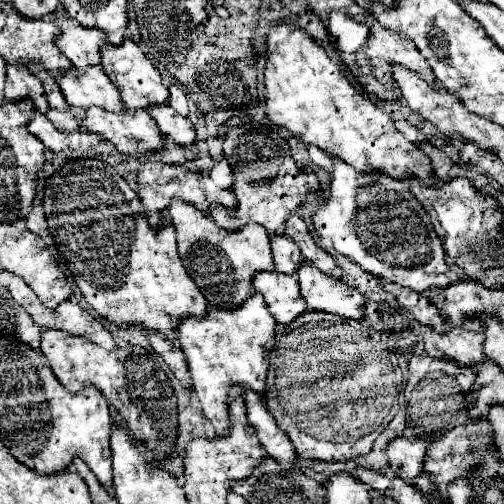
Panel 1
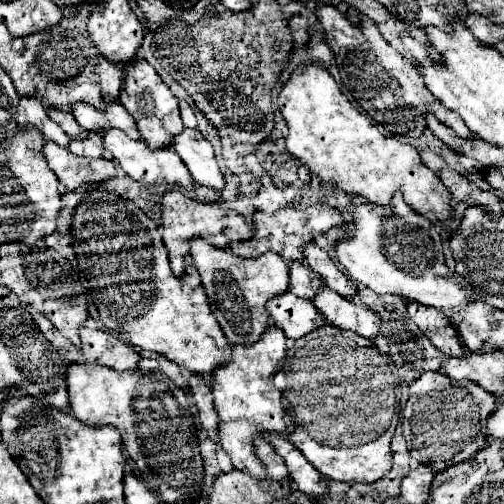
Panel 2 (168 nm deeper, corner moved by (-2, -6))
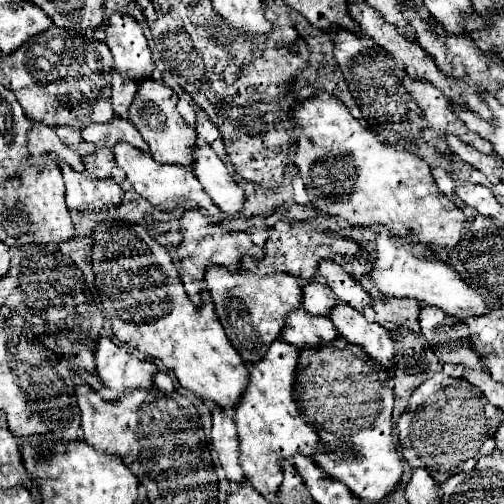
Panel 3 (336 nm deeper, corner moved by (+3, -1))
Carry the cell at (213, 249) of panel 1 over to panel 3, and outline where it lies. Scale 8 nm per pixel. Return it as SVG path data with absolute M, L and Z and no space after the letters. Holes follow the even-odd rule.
M213 265L213 269L209 269L209 273L205 275L205 289L213 297L215 311L231 345L247 363L257 363L265 357L271 343L281 337L281 331L287 323L287 315L299 309L303 303L301 281L285 273L259 277L247 271L229 273L227 269L217 269L217 265Z

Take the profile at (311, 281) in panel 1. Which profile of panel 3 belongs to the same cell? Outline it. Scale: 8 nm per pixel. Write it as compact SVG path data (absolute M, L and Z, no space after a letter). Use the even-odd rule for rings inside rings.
M345 303L333 309L331 321L345 341L359 345L369 357L373 357L373 361L381 365L381 369L387 371L395 365L393 341L385 327L379 323L369 323L361 313L349 309Z

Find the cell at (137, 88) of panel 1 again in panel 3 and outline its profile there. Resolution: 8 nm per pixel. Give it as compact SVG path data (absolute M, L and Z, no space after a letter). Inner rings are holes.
M149 79L149 81L141 81L139 83L139 91L137 97L131 105L131 123L139 129L139 133L143 135L143 139L147 141L149 149L151 149L151 157L165 165L183 165L183 167L191 167L193 165L193 149L197 143L197 133L191 125L187 125L183 121L183 117L179 115L179 111L175 109L179 97L177 93L167 87L161 81Z

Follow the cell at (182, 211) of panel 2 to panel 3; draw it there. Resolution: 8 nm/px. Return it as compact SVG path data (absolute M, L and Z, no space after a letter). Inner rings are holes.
M187 211L181 219L181 235L183 235L183 243L175 249L175 253L179 255L179 273L187 275L189 281L201 281L205 277L205 271L211 265L221 265L233 273L241 271L241 259L253 257L253 259L263 259L263 249L253 245L251 237L247 233L227 233L221 223L209 223L209 219L201 213L201 211Z

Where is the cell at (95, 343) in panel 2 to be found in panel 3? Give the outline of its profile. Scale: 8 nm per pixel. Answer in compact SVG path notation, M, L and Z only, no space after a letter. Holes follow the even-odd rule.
M99 339L97 351L95 351L95 361L97 361L97 373L95 375L81 373L79 377L93 391L101 393L101 397L105 401L115 401L115 399L123 397L125 393L129 393L133 389L149 389L149 387L153 387L153 377L157 373L157 365L151 363L151 361L137 359L133 353L127 353L125 347L115 345L111 339Z

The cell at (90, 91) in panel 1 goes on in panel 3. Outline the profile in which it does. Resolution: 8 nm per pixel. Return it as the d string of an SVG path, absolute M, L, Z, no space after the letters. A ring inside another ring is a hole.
M115 117L111 123L101 123L101 125L89 125L81 131L81 137L89 143L95 143L97 147L109 147L113 149L119 141L131 143L133 147L141 151L149 151L149 145L143 141L141 133L135 129L131 121Z

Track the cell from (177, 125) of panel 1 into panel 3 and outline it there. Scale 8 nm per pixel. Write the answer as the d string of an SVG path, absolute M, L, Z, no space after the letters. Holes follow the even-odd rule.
M209 147L195 149L193 173L201 181L205 193L215 201L215 205L225 213L227 219L239 217L245 203L245 191L237 185L235 177L229 173L225 163Z

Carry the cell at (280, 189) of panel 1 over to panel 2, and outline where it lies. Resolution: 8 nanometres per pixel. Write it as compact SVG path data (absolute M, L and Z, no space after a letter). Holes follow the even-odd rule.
M314 202L302 210L296 206L286 206L276 212L256 210L252 214L252 218L254 218L254 236L244 242L230 242L230 250L244 258L252 258L252 256L264 254L266 250L274 250L286 260L302 260L302 244L314 240L318 234L330 230L336 224L344 224L344 218L340 212L336 212L334 208L324 206L320 202Z

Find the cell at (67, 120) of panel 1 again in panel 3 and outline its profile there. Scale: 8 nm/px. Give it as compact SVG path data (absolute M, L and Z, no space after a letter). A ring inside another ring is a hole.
M99 149L97 153L89 155L89 157L83 157L87 169L93 169L97 167L97 173L91 173L91 177L95 179L109 179L113 177L113 163L115 163L115 155L111 153L111 149Z

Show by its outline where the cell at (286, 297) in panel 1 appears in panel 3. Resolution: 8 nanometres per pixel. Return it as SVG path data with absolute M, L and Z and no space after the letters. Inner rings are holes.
M303 309L289 313L289 323L283 329L283 341L297 349L309 349L321 343L331 343L339 337L335 325L327 317L313 317Z

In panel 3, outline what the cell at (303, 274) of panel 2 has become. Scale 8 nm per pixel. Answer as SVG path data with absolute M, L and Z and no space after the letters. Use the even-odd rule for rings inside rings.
M313 281L313 285L303 285L303 293L305 293L303 307L311 315L329 317L333 307L337 307L341 303L327 285L321 285L317 281Z

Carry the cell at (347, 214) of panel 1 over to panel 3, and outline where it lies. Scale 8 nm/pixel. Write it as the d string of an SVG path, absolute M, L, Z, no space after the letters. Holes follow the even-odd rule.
M385 229L377 231L377 265L371 273L371 279L377 283L379 291L391 297L409 297L421 301L421 305L433 305L443 309L447 315L457 319L487 315L489 307L483 295L475 293L461 275L451 269L447 263L437 259L433 253L425 253L421 245L413 245L411 241L403 241L401 237L389 237Z

